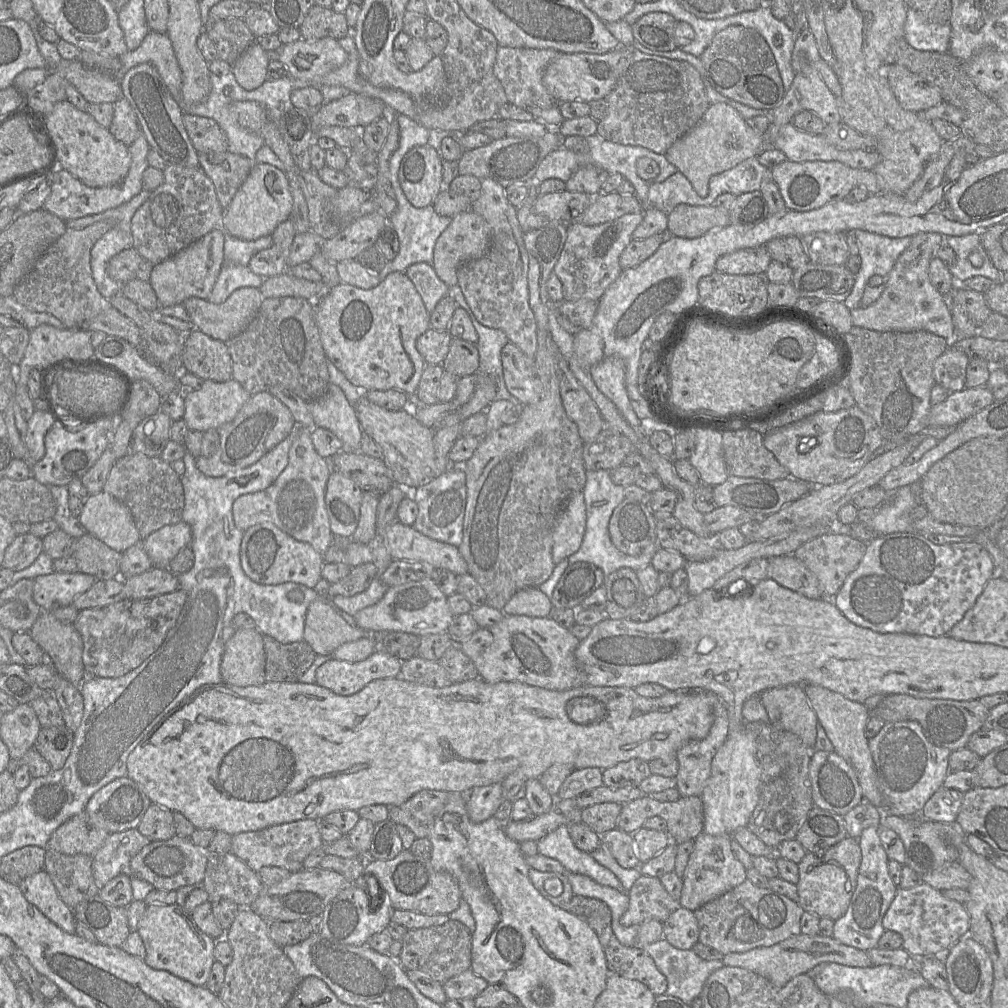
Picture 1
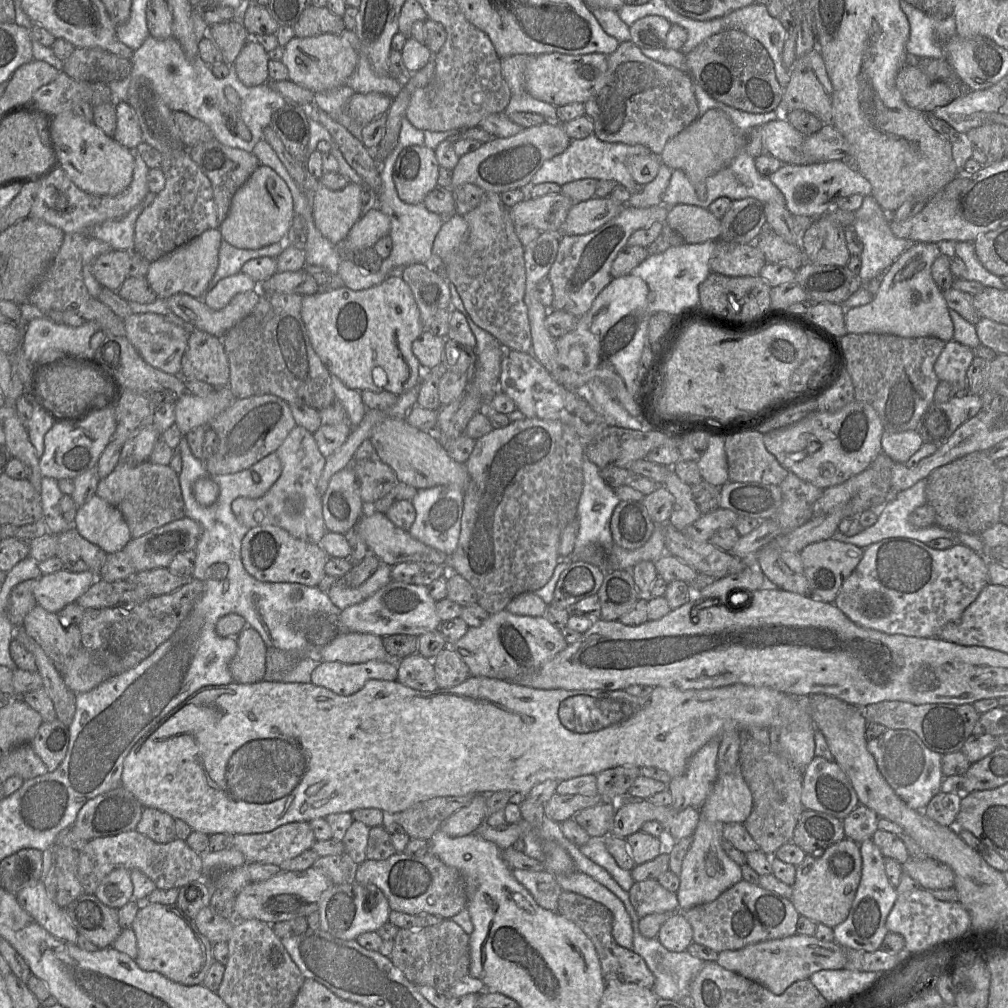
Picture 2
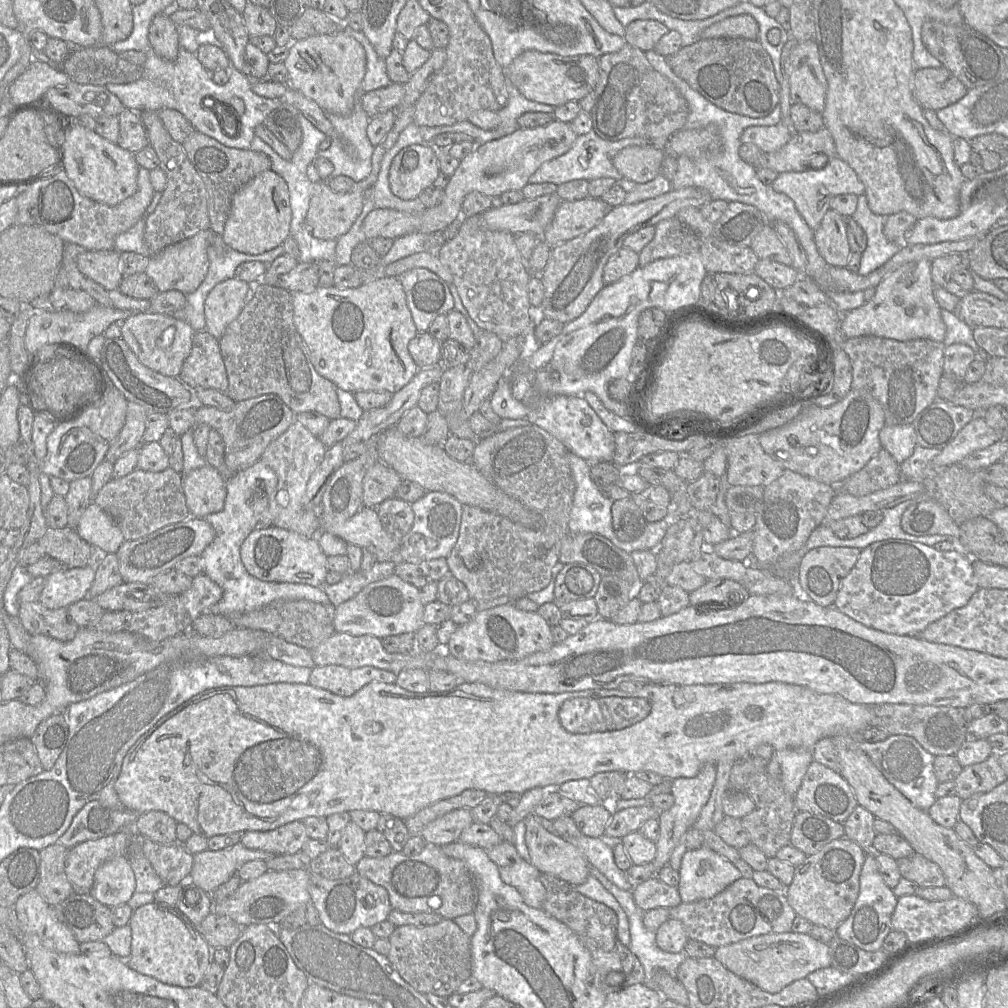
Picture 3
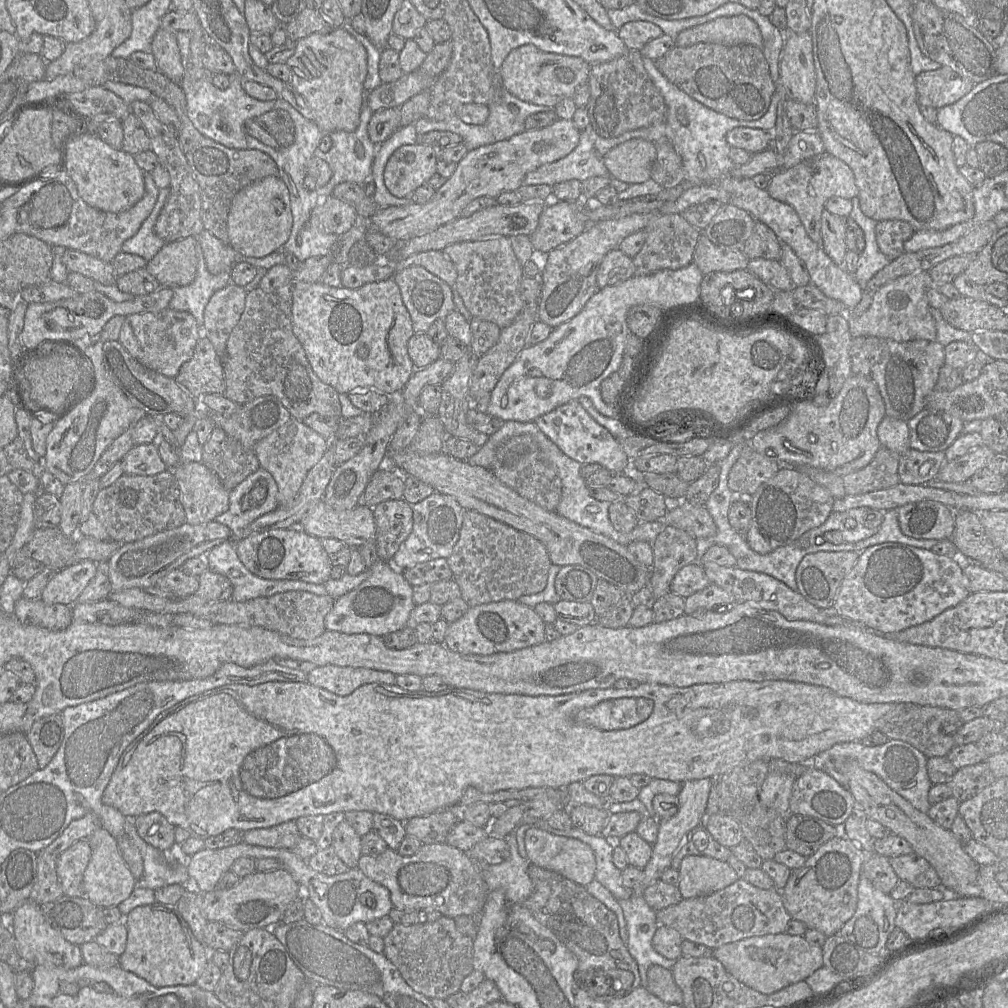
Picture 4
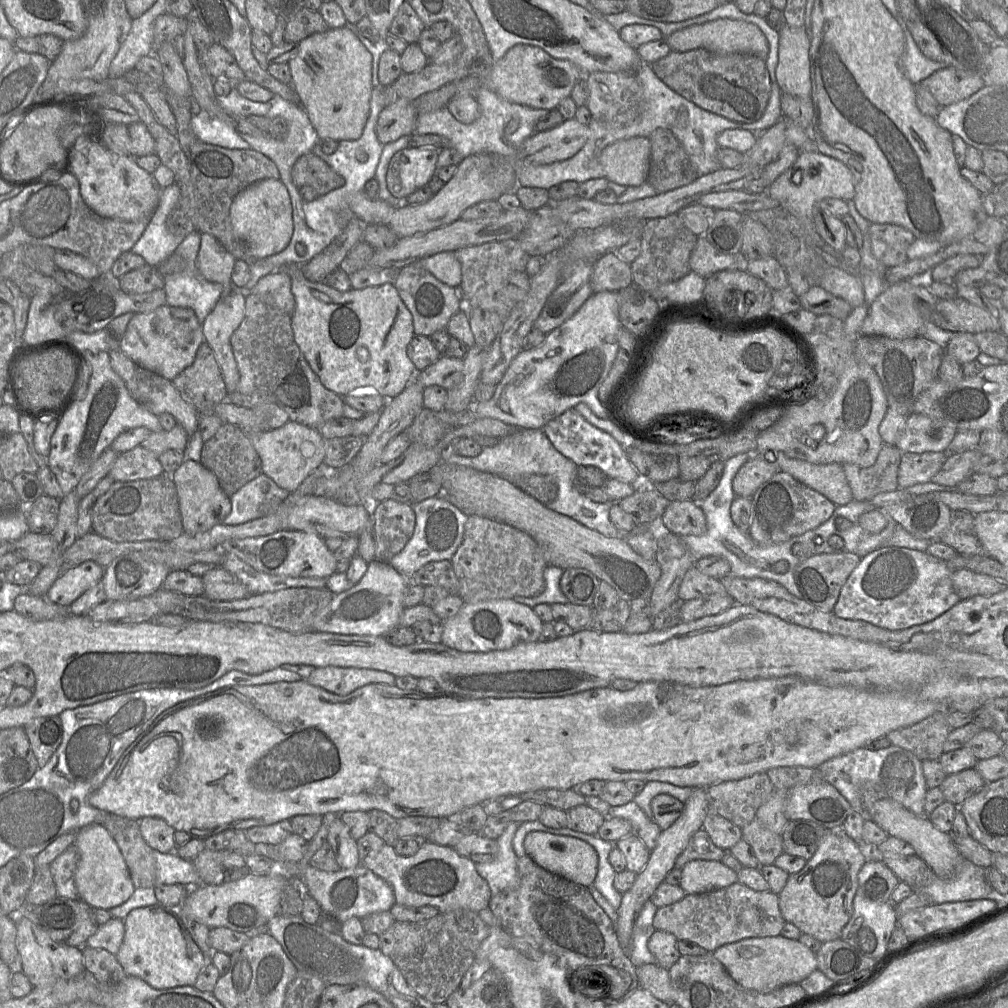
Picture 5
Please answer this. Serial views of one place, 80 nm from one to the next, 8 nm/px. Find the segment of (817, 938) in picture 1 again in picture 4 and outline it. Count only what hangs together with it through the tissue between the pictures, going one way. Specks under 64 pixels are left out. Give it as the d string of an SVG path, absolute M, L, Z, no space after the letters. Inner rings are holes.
M786 932L753 936L724 944L714 949L713 957L737 980L763 994L772 994L803 981L824 965L821 946L809 943L804 936Z

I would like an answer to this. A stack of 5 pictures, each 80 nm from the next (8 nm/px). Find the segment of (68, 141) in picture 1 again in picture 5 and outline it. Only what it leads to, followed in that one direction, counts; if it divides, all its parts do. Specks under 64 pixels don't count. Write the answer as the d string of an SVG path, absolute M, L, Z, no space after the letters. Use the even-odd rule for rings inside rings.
M78 143L72 153L70 172L78 179L80 195L96 214L122 221L136 221L152 215L161 190L152 175L140 168L131 155L118 155L104 144Z

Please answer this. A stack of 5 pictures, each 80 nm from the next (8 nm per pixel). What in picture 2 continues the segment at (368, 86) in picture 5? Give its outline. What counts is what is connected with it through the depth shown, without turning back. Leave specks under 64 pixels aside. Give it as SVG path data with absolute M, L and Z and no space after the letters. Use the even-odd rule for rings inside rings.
M323 33L311 37L295 36L284 46L281 61L288 69L289 80L319 92L345 85L357 67L358 54L342 34Z

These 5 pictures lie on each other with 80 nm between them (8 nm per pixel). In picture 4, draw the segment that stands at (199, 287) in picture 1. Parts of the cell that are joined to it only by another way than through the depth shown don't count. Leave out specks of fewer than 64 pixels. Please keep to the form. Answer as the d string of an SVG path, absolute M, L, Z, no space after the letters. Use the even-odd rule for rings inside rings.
M189 236L164 245L148 262L146 270L161 286L180 287L195 279L198 257L197 236Z

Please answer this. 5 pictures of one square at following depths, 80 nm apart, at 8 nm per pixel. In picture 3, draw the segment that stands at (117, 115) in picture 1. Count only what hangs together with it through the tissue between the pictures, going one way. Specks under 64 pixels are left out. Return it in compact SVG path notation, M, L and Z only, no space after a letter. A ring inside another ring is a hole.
M125 108L118 118L119 137L117 144L120 147L131 153L137 153L149 145L147 132L139 112Z

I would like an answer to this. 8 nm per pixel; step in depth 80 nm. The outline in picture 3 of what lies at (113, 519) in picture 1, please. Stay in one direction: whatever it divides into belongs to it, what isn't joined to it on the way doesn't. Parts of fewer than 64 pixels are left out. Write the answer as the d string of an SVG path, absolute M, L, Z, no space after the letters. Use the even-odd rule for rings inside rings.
M94 501L81 516L76 531L101 554L116 553L125 541L120 528Z

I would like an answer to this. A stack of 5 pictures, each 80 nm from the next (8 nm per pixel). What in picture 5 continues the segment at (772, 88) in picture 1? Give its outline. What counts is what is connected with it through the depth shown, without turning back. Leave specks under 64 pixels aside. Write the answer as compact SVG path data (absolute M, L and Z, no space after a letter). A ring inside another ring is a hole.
M704 48L671 51L651 64L655 74L672 90L700 108L729 120L752 123L767 107L772 82L766 60L747 53L716 54Z

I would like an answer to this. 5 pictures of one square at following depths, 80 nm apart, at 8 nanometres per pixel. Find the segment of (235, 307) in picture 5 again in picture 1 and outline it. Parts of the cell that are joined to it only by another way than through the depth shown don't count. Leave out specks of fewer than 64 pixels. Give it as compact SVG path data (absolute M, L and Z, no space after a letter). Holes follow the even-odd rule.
M224 263L207 300L214 304L221 304L236 289L242 287L259 288L263 280L263 277L253 273L248 266Z

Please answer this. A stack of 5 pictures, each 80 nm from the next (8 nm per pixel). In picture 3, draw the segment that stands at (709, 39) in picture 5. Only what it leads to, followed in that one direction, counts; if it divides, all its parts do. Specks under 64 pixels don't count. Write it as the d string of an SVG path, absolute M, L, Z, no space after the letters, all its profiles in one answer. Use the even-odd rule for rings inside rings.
M748 14L728 17L707 27L701 33L701 39L708 38L745 38L758 39L759 26Z

